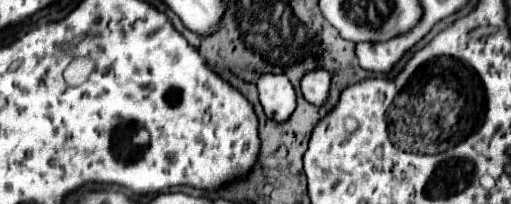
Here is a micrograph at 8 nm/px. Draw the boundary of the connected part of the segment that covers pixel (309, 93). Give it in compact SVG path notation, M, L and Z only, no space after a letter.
M321 67L307 73L301 79L301 91L303 91L305 99L311 101L313 105L323 107L327 97L329 97L329 89L331 89L331 75Z

